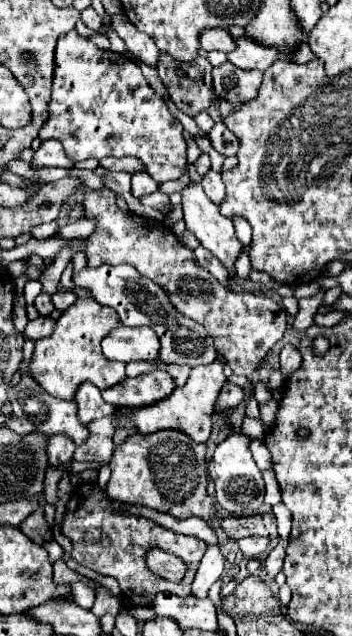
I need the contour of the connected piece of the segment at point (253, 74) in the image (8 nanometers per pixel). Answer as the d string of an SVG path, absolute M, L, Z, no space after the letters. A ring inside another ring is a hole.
M225 61L219 67L213 67L213 87L221 99L247 103L257 97L263 71L259 69L237 69L233 63Z

